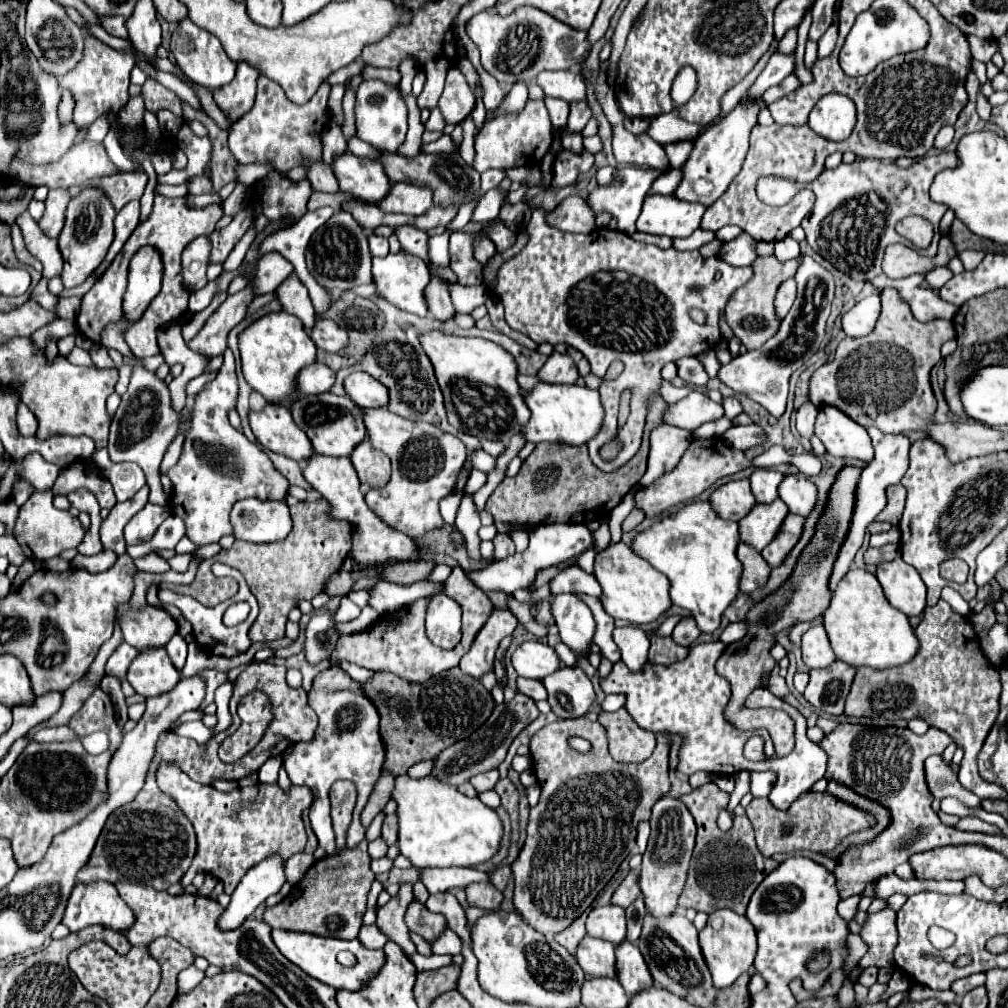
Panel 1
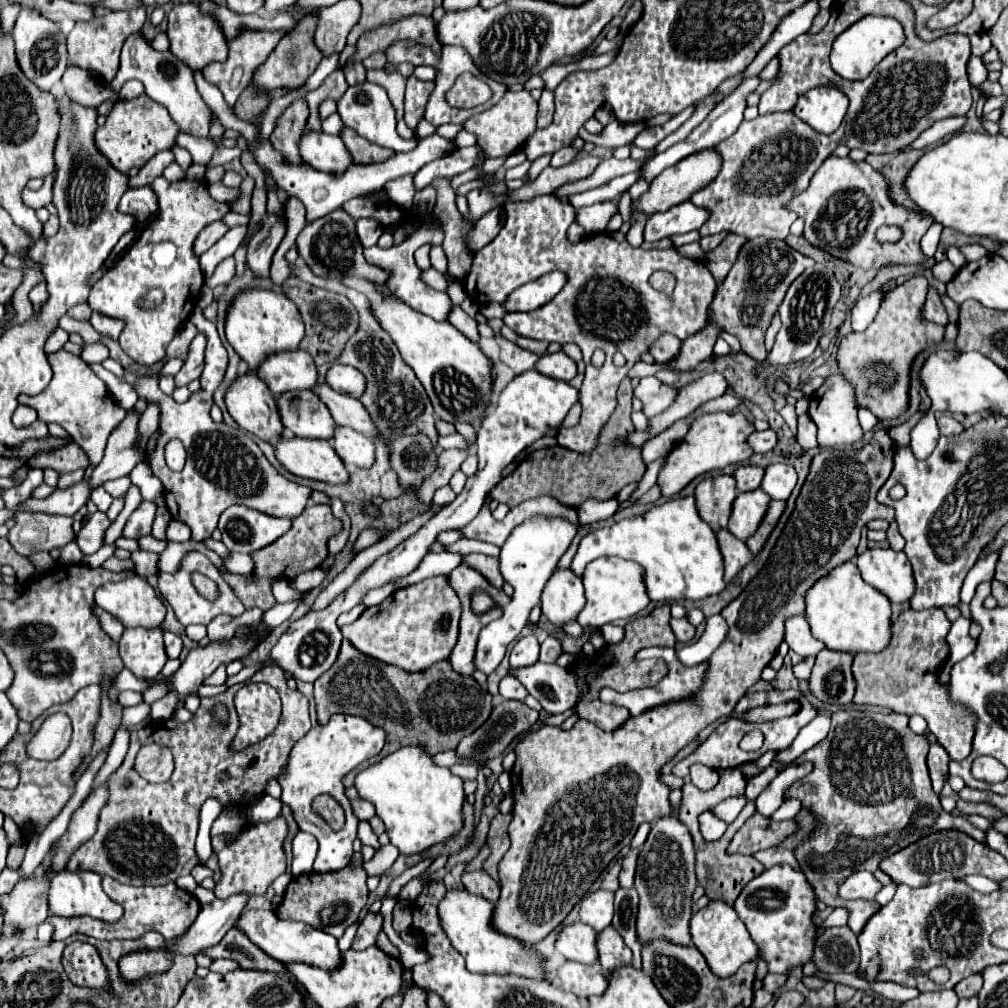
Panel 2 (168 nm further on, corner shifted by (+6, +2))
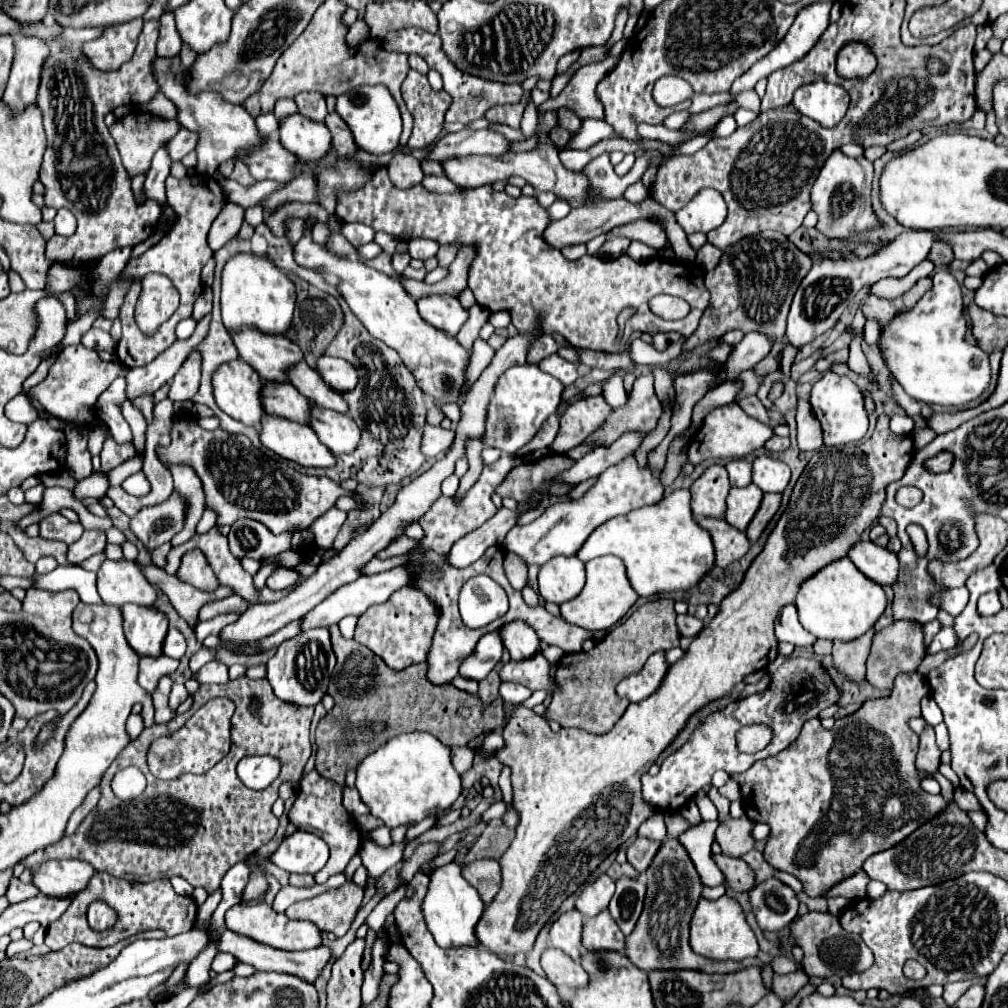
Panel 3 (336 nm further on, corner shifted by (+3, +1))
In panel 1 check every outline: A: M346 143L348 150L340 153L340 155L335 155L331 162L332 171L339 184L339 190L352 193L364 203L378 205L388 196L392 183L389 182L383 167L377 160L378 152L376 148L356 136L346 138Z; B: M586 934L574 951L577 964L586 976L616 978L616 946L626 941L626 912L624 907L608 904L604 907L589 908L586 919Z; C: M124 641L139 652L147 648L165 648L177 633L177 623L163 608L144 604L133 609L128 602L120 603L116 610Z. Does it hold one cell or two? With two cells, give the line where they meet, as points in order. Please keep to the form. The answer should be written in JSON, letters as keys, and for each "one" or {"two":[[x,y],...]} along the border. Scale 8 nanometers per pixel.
{"A":{"two":[[347,150],[351,150],[358,156],[376,159]]},"B":{"two":[[585,934],[608,940],[616,945]]},"C":"one"}

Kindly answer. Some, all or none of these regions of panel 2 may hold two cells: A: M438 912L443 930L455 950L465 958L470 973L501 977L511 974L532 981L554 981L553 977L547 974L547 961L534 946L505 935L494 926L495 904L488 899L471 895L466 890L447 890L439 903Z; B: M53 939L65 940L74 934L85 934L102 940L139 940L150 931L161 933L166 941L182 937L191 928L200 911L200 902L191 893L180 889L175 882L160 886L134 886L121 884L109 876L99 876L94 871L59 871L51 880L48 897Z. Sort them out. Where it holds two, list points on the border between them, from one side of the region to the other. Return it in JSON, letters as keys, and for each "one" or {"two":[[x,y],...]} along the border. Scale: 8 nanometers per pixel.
{"A":"one","B":{"two":[[102,876],[104,891],[123,908],[123,913],[115,921],[87,915],[50,916]]}}

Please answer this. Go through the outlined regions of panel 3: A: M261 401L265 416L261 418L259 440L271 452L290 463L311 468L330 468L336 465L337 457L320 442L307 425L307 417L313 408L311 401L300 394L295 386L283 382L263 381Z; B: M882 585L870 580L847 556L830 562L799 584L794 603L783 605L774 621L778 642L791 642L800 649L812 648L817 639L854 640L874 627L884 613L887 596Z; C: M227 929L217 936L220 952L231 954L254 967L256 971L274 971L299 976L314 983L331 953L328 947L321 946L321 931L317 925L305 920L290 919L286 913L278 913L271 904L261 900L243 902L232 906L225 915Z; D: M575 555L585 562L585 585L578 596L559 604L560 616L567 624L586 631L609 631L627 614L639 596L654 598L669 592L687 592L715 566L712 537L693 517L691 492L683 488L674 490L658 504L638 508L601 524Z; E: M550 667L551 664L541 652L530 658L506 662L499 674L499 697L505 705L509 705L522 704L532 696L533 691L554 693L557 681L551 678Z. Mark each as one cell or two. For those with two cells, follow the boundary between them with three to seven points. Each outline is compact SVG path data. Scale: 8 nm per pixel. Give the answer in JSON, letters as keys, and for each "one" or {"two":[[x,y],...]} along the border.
{"A":{"two":[[265,414],[280,415],[306,424]]},"B":{"two":[[794,603],[797,618],[817,638]]},"C":{"two":[[227,929],[241,932],[262,943],[267,943],[280,949],[301,950],[320,946]]},"D":{"two":[[585,563],[599,555],[615,555],[622,563],[630,588],[638,596]]},"E":{"two":[[501,682],[513,681],[521,683],[532,691]]}}

